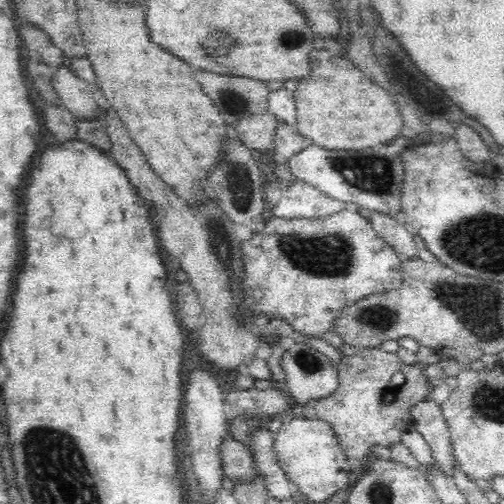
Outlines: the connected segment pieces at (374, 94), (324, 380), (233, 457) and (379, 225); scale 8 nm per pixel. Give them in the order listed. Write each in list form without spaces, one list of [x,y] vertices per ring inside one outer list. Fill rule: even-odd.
[[[313,48],[308,56],[308,63],[310,63],[310,72],[304,78],[297,80],[297,88],[293,92],[296,105],[293,130],[302,136],[304,141],[329,152],[358,152],[400,138],[402,118],[396,106],[392,104],[392,98],[376,84],[372,84],[348,57],[337,56],[328,49]]]
[[[288,343],[282,359],[282,366],[286,373],[283,384],[289,389],[294,403],[328,398],[341,385],[339,368],[337,367],[336,361],[331,360],[327,354],[304,343]]]
[[[228,437],[222,445],[222,454],[226,477],[235,485],[253,483],[262,478],[263,474],[248,442],[241,443]]]
[[[370,214],[369,220],[372,229],[392,251],[396,254],[406,254],[408,260],[420,259],[412,231],[409,228],[382,214]]]

